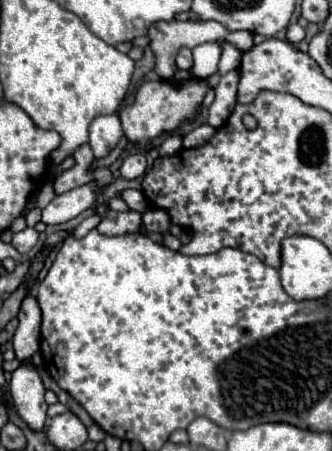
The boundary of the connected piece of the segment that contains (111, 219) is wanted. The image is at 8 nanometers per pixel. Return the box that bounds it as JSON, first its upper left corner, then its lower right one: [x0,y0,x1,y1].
[98,209,142,237]

